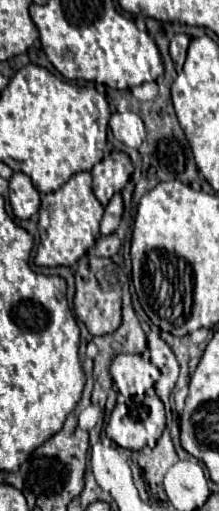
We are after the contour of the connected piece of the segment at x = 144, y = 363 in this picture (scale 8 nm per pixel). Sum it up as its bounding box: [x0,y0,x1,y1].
[111,349,159,397]

